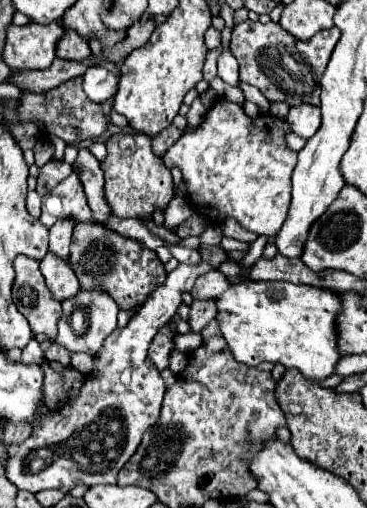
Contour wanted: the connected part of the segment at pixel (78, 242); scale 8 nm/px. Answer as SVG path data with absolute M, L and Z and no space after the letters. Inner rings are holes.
M96 222L76 224L70 244L70 266L76 272L82 290L102 290L124 310L144 304L158 282L164 282L166 278L166 270L152 250L142 246L138 240L124 238Z

